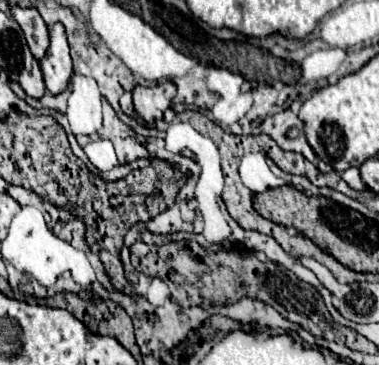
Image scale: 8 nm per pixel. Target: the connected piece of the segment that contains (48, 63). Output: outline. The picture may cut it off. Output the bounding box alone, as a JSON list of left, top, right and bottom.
[40,23,74,95]

